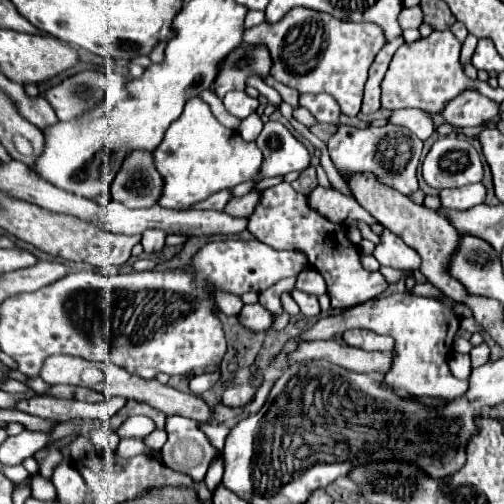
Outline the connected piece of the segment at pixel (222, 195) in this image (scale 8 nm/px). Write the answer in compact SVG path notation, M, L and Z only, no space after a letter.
M223 189L223 191L207 197L207 199L201 203L201 207L203 207L203 209L219 209L219 211L223 211L225 205L229 203L229 199L231 199L231 191L229 191L229 189Z

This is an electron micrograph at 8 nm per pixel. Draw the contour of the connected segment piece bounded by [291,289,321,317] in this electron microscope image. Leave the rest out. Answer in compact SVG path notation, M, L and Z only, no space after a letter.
M293 289L291 295L293 295L293 299L297 301L297 305L301 307L301 313L303 313L305 317L319 315L321 309L319 309L319 299L317 299L317 295L309 295L309 293L303 293L303 291L297 291L297 289Z

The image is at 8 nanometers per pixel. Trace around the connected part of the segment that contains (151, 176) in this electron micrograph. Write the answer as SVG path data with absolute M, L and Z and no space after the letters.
M135 149L123 157L121 169L111 183L111 195L127 207L153 207L161 199L163 185L153 153Z

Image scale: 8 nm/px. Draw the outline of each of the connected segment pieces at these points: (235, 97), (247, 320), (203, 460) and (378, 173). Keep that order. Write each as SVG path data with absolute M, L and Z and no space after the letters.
M229 91L225 97L223 97L223 105L225 109L239 117L239 119L245 119L249 117L251 113L255 113L255 109L259 107L259 101L249 97L245 91Z
M255 303L255 305L245 305L245 307L241 309L241 313L237 315L237 319L239 319L239 323L241 323L245 329L249 329L249 331L253 331L253 333L267 331L267 329L271 327L271 323L273 323L271 313L269 313L265 307L261 307L259 303Z
M167 417L165 431L169 435L161 449L161 461L179 473L185 473L193 483L201 483L209 465L219 457L209 437L197 427L197 421L187 417Z
M339 125L335 135L327 143L331 161L339 175L347 179L347 175L355 171L359 173L373 173L379 183L393 187L395 191L403 195L411 195L417 191L417 165L423 149L423 141L415 137L409 129L397 127L397 125L383 125L383 127L349 127L349 125Z

